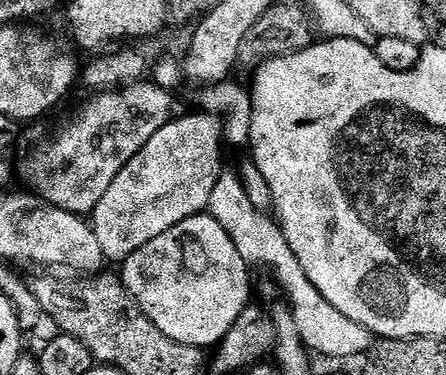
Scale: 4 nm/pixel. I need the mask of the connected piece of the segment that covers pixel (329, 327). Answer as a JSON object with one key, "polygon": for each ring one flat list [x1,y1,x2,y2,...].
{"polygon":[[223,169,218,184,211,192,207,213,226,229,235,248,241,253,249,267,262,266,268,268,277,278,281,288,288,296,287,303,298,325,299,334,311,353,322,354,328,358,356,358,367,355,374,345,374,336,362,324,354,324,354,320,342,316,334,304,330,304,318,289,314,288,310,278,299,264,290,244,286,241,279,223,269,215,258,212,250,201,245,186,235,170]]}

